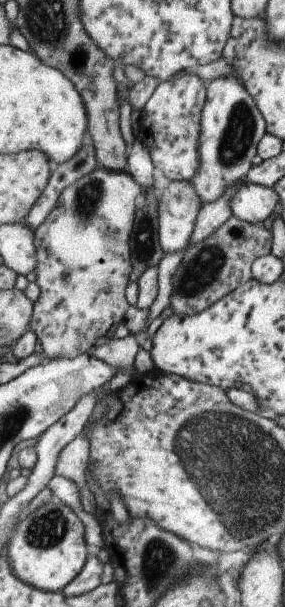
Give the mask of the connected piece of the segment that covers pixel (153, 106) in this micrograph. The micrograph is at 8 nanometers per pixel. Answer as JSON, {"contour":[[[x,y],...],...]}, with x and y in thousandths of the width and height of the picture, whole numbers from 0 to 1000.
{"contour":[[[642,119],[565,135],[498,181],[484,229],[519,242],[544,275],[600,298],[674,297],[712,272],[702,234],[726,137],[691,120]]]}

